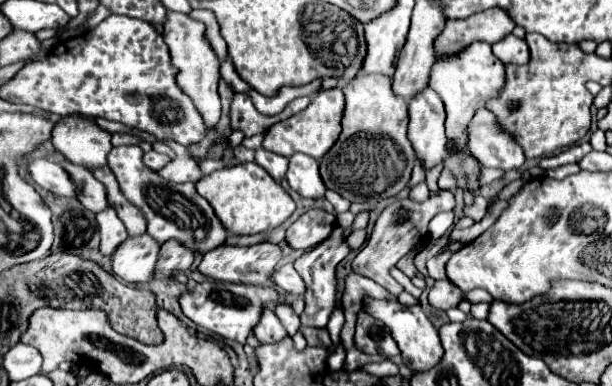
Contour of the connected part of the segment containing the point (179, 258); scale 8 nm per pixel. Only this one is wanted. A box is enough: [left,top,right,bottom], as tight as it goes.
[157,239,195,279]

